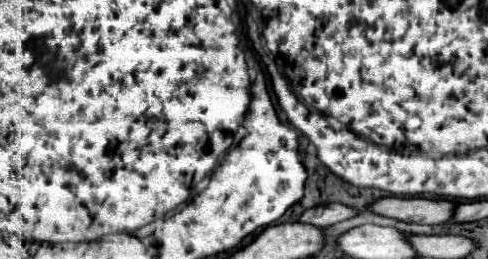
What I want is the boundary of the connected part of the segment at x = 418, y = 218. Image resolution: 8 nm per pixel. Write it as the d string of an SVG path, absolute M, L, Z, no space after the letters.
M383 197L373 201L369 207L373 213L395 217L407 223L423 223L423 225L437 225L453 221L453 209L457 207L455 201L447 199L423 199L423 197Z

